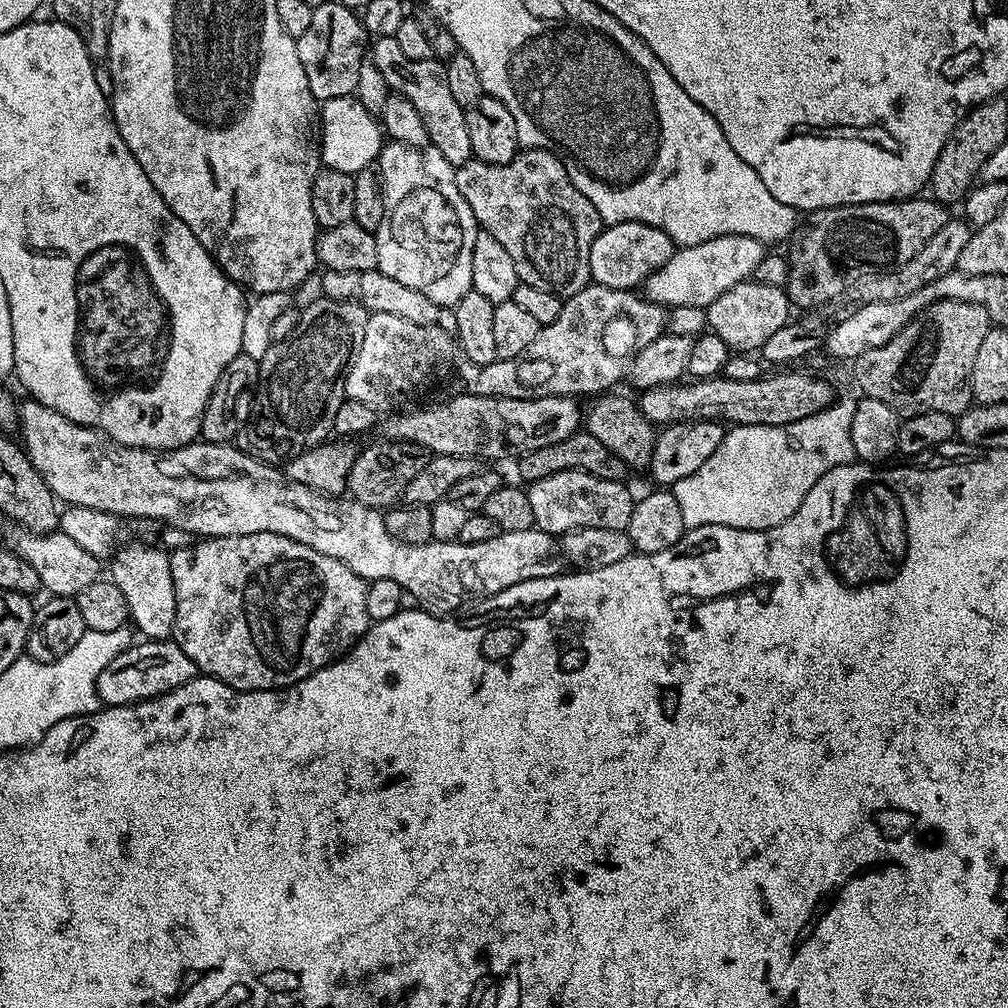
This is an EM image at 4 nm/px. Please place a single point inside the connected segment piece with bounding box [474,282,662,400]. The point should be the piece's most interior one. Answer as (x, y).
(573, 356)

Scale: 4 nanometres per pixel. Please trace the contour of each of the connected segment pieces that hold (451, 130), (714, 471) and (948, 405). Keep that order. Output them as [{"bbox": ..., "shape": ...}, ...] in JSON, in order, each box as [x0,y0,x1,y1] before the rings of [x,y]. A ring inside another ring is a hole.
[{"bbox":[370,36,473,166],"shape":[[[382,36],[371,45],[370,60],[382,74],[389,89],[397,96],[404,96],[418,110],[418,118],[426,126],[431,147],[437,148],[453,166],[467,164],[473,159],[470,130],[466,130],[465,108],[454,102],[450,86],[444,77],[445,65],[435,58],[411,60],[399,49],[395,36]]]},{"bbox":[670,402,857,530],"shape":[[[849,402],[840,408],[840,420],[824,420],[813,418],[799,420],[793,424],[741,424],[727,429],[722,442],[686,478],[682,478],[670,491],[676,496],[678,506],[682,509],[682,520],[685,529],[701,528],[702,526],[730,526],[742,530],[766,530],[786,522],[802,506],[802,498],[810,494],[814,482],[822,478],[830,470],[843,464],[853,463],[857,459],[852,441],[852,419],[855,403]]]},{"bbox":[855,300,990,418],"shape":[[[940,300],[927,309],[927,316],[928,325],[921,330],[916,344],[924,348],[928,356],[912,356],[908,360],[909,333],[902,331],[890,342],[868,348],[855,358],[856,380],[865,397],[886,402],[886,406],[905,417],[941,412],[958,418],[974,404],[969,384],[974,357],[978,355],[982,338],[986,338],[990,327],[990,312],[982,304]],[[908,380],[916,380],[916,384],[908,384]]]}]

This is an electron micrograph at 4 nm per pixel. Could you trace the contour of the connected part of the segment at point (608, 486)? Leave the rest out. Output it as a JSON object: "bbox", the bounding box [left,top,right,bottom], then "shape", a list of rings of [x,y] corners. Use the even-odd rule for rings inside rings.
{"bbox":[526,472,634,534],"shape":[[[559,472],[550,478],[533,480],[526,491],[534,509],[535,527],[542,532],[563,534],[582,528],[598,530],[627,530],[634,509],[634,495],[627,483],[603,480],[585,472]]]}

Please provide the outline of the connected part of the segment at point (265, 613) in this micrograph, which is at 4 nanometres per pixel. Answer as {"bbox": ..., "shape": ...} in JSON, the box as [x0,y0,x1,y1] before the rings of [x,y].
{"bbox":[168,532,368,692],"shape":[[[269,532],[214,536],[199,543],[197,548],[171,549],[168,561],[176,599],[172,636],[203,675],[215,676],[242,692],[288,688],[343,656],[368,631],[368,584],[341,560]]]}

